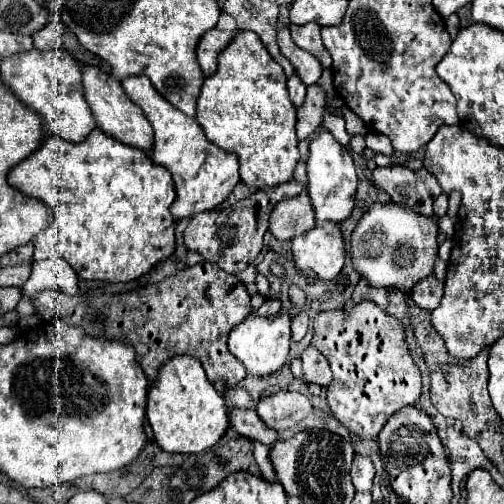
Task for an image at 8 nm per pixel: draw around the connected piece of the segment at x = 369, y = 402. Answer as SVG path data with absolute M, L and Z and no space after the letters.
M361 301L349 311L321 311L313 319L313 347L317 347L333 369L333 381L327 387L327 403L337 421L341 421L359 439L375 439L383 429L389 415L405 405L415 405L421 397L421 371L415 365L407 337L405 325L377 307L373 301Z

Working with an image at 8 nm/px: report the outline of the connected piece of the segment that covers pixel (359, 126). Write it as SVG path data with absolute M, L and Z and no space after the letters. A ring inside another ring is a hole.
M343 113L343 119L345 119L345 127L347 127L349 135L367 135L369 133L369 129L361 123L361 119L355 113Z

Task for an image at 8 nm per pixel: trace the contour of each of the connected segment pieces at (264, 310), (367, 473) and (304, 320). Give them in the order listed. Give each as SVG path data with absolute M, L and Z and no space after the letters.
M267 299L253 315L257 315L257 317L273 317L275 313L279 313L279 309L281 309L281 303L277 299Z
M355 457L353 459L353 467L351 467L351 477L353 477L353 485L357 491L371 491L373 487L373 463L369 457Z
M305 313L293 317L293 321L291 321L293 337L291 337L291 339L293 339L293 341L301 341L301 339L305 337L305 333L307 333L307 325L309 325L309 317L307 317Z

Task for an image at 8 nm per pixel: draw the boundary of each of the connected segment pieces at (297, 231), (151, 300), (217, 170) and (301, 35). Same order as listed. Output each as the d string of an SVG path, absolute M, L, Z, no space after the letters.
M307 189L293 197L291 201L281 201L271 211L269 231L281 239L289 241L309 229L315 227L313 221L313 205L309 205L309 193Z
M197 263L139 291L93 297L57 297L55 291L43 291L35 299L35 307L45 319L61 319L67 325L81 327L89 337L131 345L137 353L137 363L149 379L157 377L159 367L167 359L191 355L201 361L207 379L215 387L225 389L247 377L245 367L227 349L227 335L251 315L249 299L237 275L223 271L215 263Z
M131 75L121 81L123 91L127 97L139 105L153 127L153 147L151 147L151 161L163 165L175 183L177 197L171 205L171 215L175 219L191 217L195 213L211 211L221 205L233 187L239 183L239 165L237 155L227 155L217 145L213 145L199 123L193 117L185 117L179 109L175 109L169 101L165 101L153 85L147 81L145 75Z
M313 23L311 25L303 25L303 27L289 25L289 31L291 31L291 37L293 37L295 45L299 45L301 49L309 51L311 55L315 55L325 69L331 67L331 57L329 57L327 49L323 47L321 33L319 33L321 27L319 25L313 25Z

